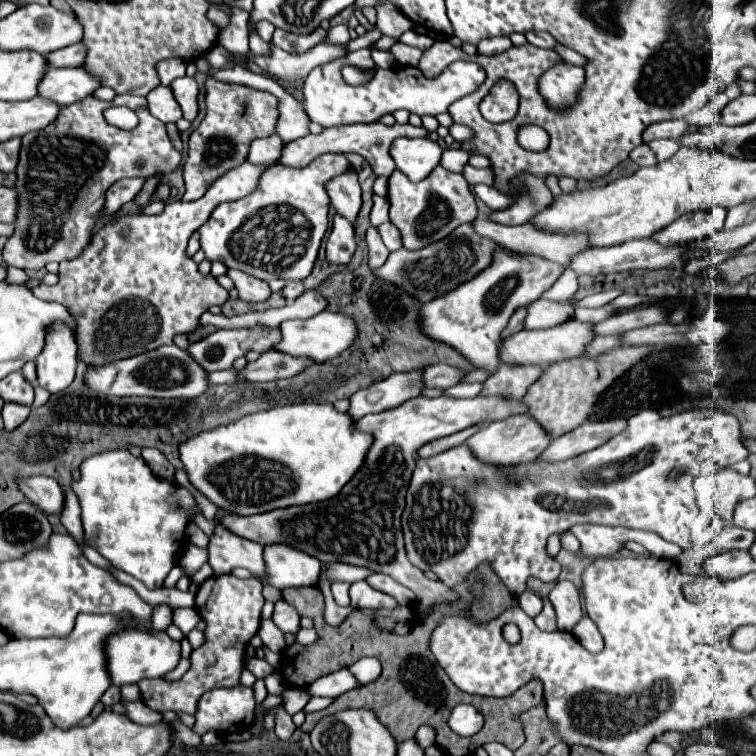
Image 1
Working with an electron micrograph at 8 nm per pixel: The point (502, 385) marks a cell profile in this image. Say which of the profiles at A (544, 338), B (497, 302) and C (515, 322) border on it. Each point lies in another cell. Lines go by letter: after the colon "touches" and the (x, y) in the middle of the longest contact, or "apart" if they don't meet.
A: touches (523, 365)
B: touches (496, 370)
C: apart

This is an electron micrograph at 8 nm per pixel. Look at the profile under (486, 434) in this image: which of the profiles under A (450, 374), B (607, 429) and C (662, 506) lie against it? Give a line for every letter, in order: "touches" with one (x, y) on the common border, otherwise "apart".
A: apart
B: touches (544, 448)
C: touches (498, 465)

